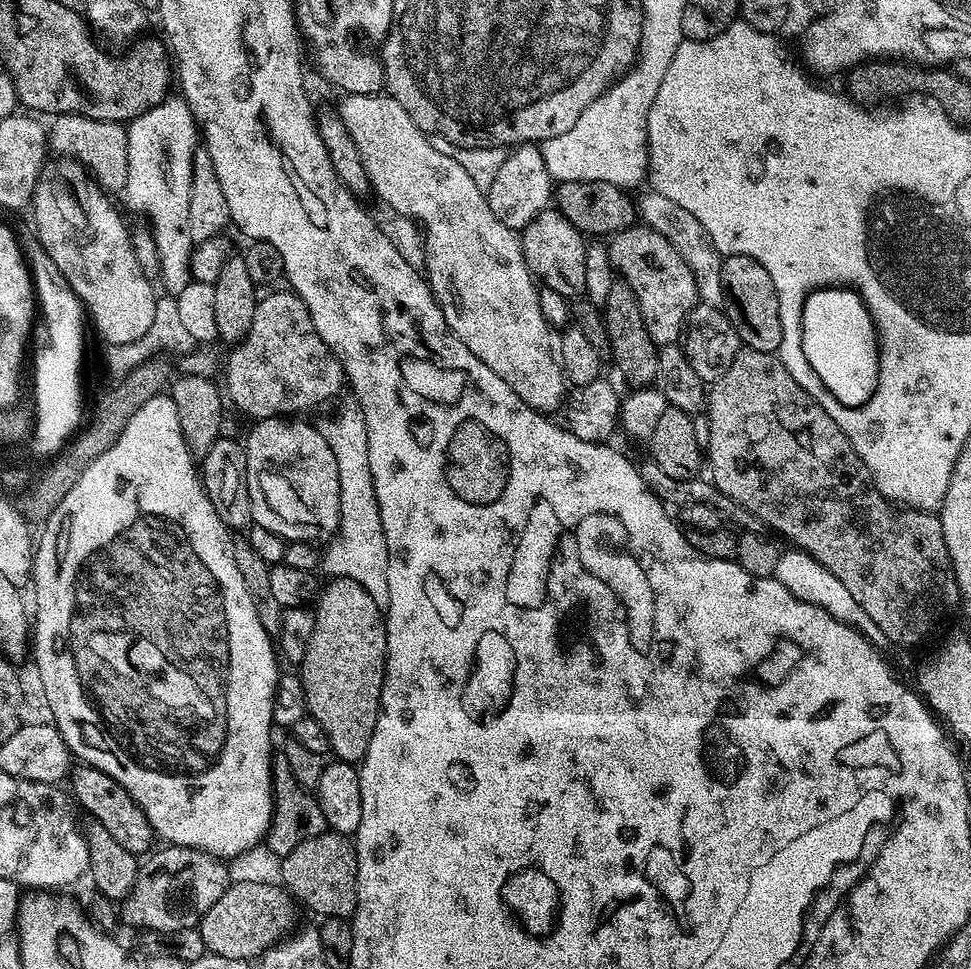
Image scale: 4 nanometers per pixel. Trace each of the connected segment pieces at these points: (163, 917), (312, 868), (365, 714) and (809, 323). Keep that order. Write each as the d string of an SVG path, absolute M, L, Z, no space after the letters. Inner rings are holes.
M164 846L161 852L153 851L145 860L139 865L135 887L122 904L123 919L137 924L140 930L177 932L197 927L206 910L222 898L230 883L228 868L224 865L227 863L215 853L203 852L200 848Z
M326 831L314 838L306 838L302 846L294 846L288 856L279 861L280 876L284 884L309 908L317 912L317 917L343 916L350 918L356 913L356 875L358 874L358 862L356 861L356 845L347 835L334 831Z
M333 579L328 589L319 593L320 605L314 608L314 615L316 617L316 629L312 631L312 637L308 643L308 649L304 655L304 661L298 665L298 672L300 672L300 680L304 683L304 704L307 715L312 716L321 724L322 730L327 735L329 732L336 732L336 745L331 747L331 751L340 748L339 759L349 762L359 762L364 759L367 752L364 750L364 744L370 746L370 738L376 729L376 723L380 717L380 699L382 698L382 690L384 689L384 667L388 664L388 625L386 623L386 616L379 605L376 604L374 598L371 597L362 585L358 582L347 579Z
M811 286L810 290L810 293L802 296L804 309L800 312L800 348L804 351L804 360L820 379L819 387L822 390L830 390L830 396L838 398L842 404L860 402L874 392L878 380L876 346L882 338L882 328L872 326L876 314L866 306L866 302L862 302L856 288L826 286L826 290L818 290L816 286Z

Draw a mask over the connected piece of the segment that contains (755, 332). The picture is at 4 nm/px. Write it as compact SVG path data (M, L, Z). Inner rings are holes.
M725 256L720 268L720 288L724 291L727 323L742 338L744 348L759 352L779 353L784 340L784 320L780 317L782 297L776 291L770 274L749 256Z

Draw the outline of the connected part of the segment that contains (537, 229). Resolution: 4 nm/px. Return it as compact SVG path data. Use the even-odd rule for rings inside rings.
M545 210L536 219L528 223L527 231L522 236L522 247L524 250L524 261L528 264L528 269L532 271L533 277L542 282L552 292L557 292L560 296L580 296L587 293L586 282L586 240L581 231L572 227L570 221L557 210Z

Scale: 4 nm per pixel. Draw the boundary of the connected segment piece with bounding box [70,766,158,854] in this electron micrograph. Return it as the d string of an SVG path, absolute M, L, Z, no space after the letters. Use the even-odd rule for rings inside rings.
M91 766L80 768L78 772L75 771L70 780L70 783L72 782L71 795L79 807L84 812L88 811L93 816L93 821L108 830L111 838L114 838L126 850L135 854L151 853L154 848L152 839L155 841L158 835L143 809L140 808L140 803L120 783L110 778L110 774Z

